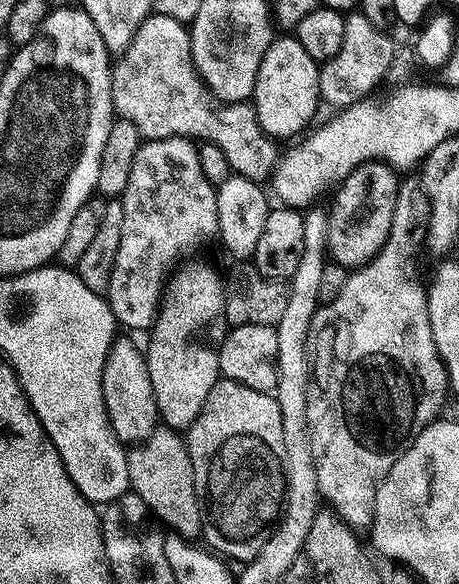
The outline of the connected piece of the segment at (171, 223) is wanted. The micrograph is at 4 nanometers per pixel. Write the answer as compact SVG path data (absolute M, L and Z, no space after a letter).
M173 135L167 139L151 139L143 142L136 153L136 161L132 161L132 173L128 173L128 185L120 197L124 209L124 226L120 232L120 249L116 249L116 265L112 269L112 281L104 296L109 303L115 320L122 323L127 332L149 332L158 316L160 300L167 282L166 274L170 266L181 255L186 255L205 235L215 236L218 231L218 214L216 213L215 184L204 177L204 169L200 169L200 157L195 140Z

